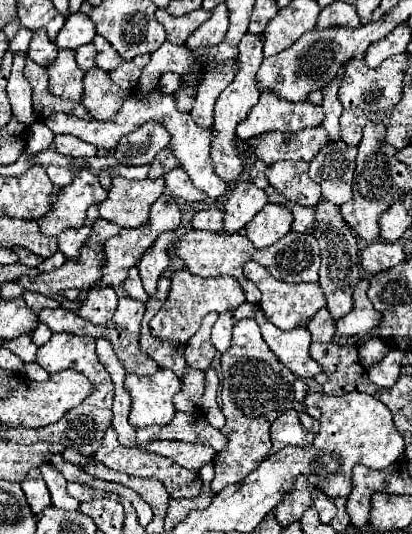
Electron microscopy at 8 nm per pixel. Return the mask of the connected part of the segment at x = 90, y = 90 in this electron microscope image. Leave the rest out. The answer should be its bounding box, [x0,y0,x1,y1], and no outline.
[81,67,132,121]

